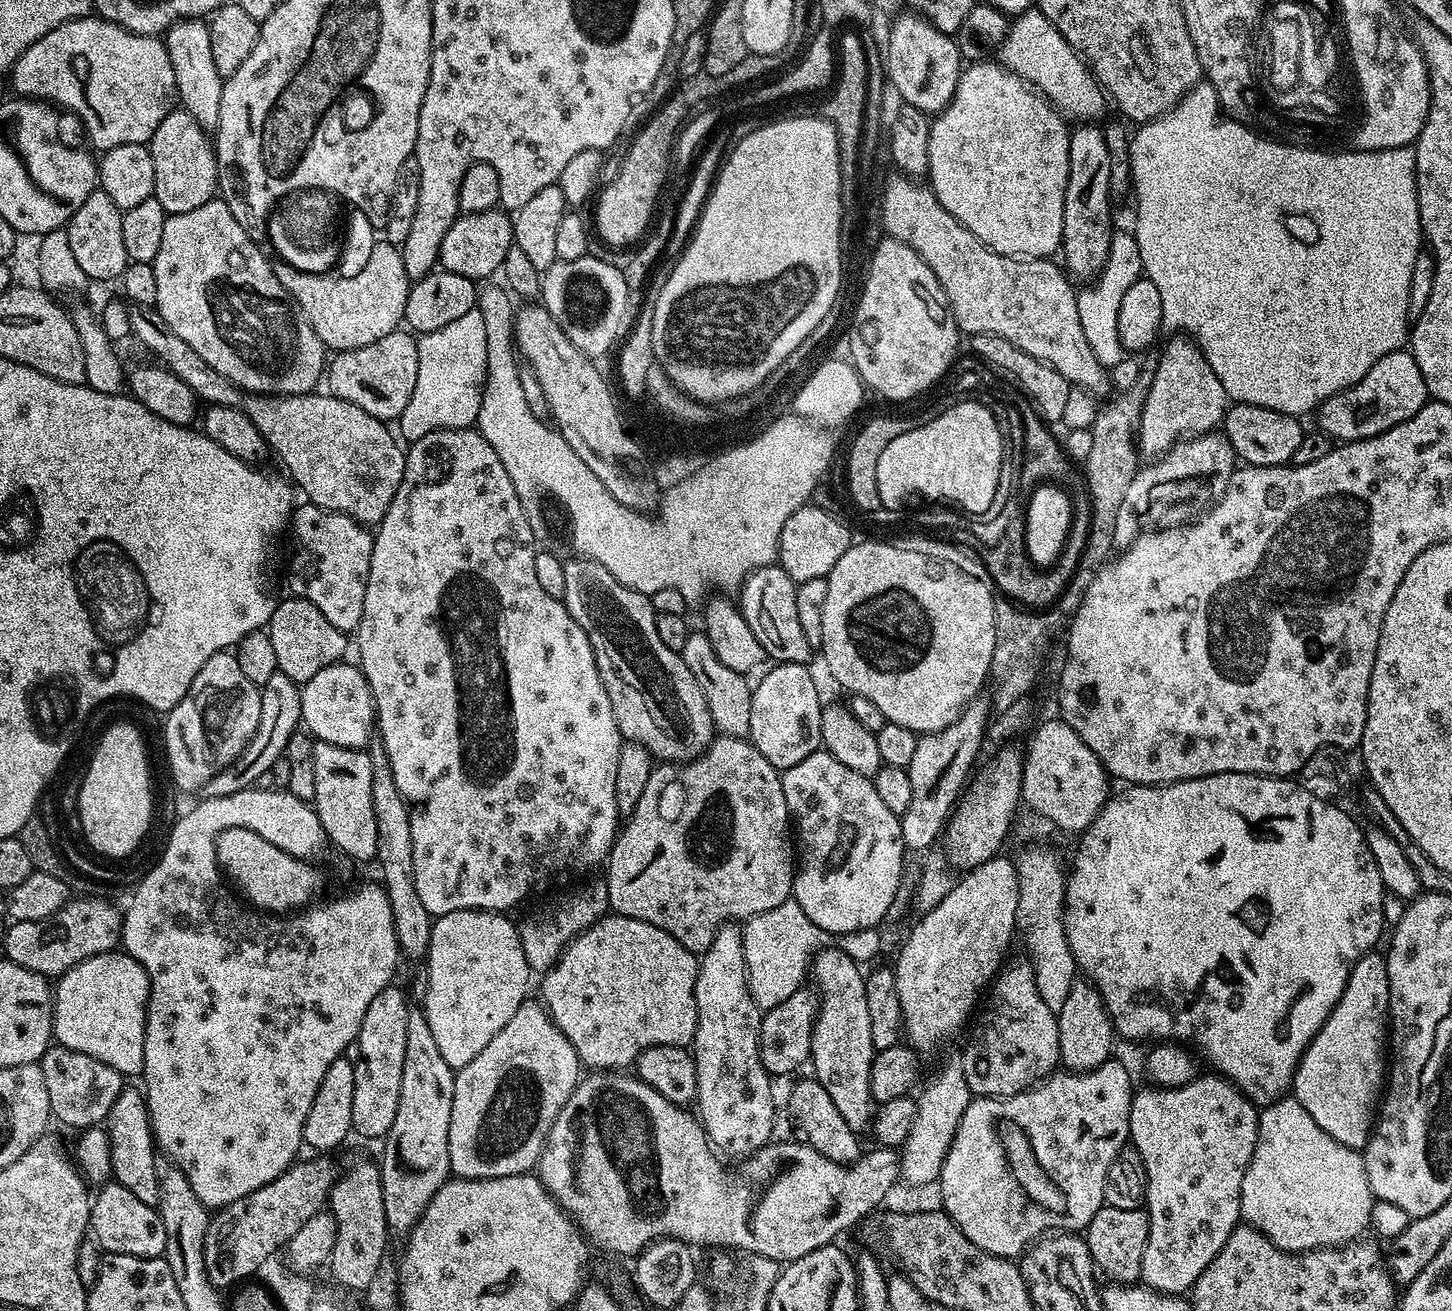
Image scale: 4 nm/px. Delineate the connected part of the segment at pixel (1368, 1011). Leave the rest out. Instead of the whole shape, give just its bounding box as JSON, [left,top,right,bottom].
[1292,950,1390,1150]

